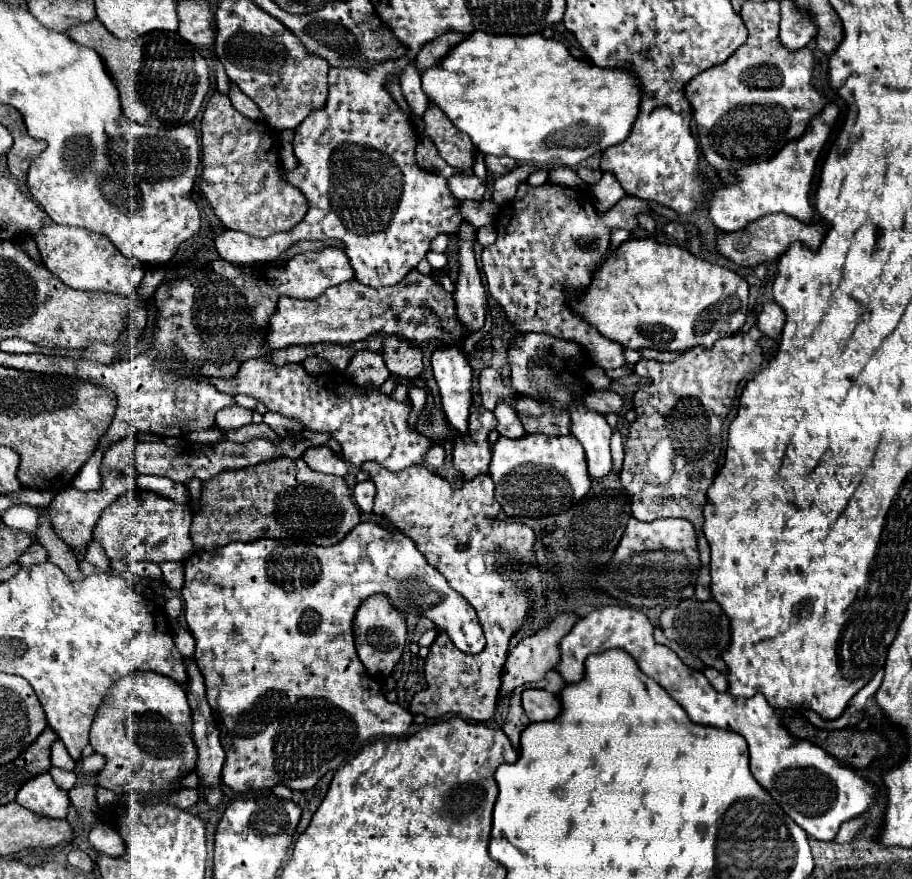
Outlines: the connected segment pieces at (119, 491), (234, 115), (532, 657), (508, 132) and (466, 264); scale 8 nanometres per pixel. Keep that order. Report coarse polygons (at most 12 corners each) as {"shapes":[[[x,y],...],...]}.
{"shapes":[[[106,470],[102,488],[60,490],[48,516],[70,550],[86,550],[100,512],[136,486]],[[212,94],[200,190],[228,230],[292,230],[280,136]],[[556,616],[512,648],[500,694],[542,680],[560,658],[560,640],[576,624]],[[474,32],[422,88],[482,154],[576,166],[642,82],[542,34]],[[458,228],[454,300],[462,324],[486,322],[486,290],[474,258],[476,228]]]}

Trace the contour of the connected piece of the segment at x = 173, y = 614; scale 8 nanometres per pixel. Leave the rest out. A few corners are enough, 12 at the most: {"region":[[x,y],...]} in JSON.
{"region":[[178,596],[166,600],[164,610],[172,620],[182,612]]}

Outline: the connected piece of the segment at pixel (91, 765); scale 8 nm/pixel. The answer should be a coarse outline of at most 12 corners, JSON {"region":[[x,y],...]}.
{"region":[[96,754],[82,760],[82,770],[96,774],[106,758]]}

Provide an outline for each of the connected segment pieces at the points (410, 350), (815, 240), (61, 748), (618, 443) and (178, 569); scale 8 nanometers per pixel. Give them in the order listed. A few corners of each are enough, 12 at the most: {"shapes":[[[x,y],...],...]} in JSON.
{"shapes":[[[386,336],[382,358],[398,378],[422,374],[422,350]],[[770,214],[720,234],[716,250],[740,266],[776,262],[792,242],[816,250],[824,222]],[[60,740],[52,746],[52,764],[64,770],[74,770],[76,760],[68,756]],[[618,432],[612,434],[612,472],[620,474],[624,444]],[[160,564],[168,588],[180,592],[184,586],[184,566]]]}

